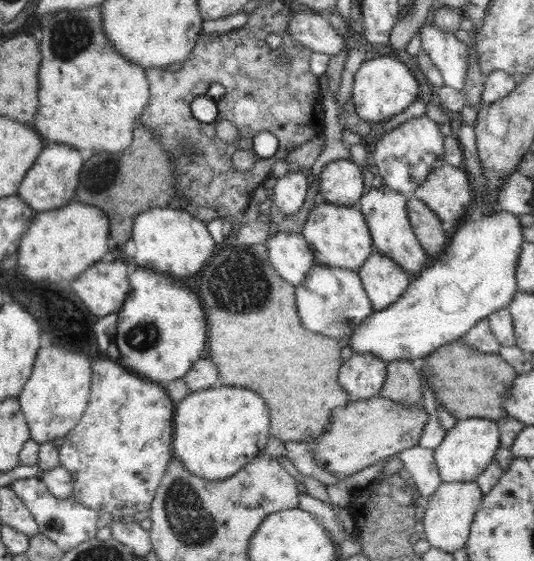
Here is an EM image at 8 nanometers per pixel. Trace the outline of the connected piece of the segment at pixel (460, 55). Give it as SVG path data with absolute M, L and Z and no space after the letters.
M431 20L420 27L421 49L441 71L444 85L464 89L468 69L468 44L461 42L453 33L440 31Z

